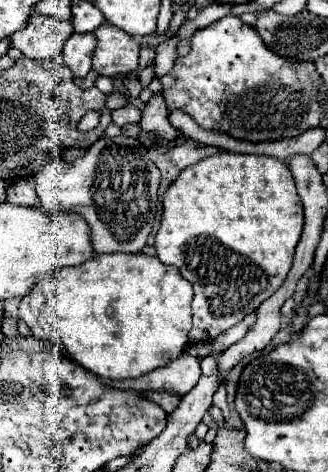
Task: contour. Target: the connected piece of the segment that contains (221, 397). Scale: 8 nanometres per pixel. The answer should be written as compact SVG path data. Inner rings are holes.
M221 384L216 393L214 394L212 404L218 406L218 408L221 409L224 419L228 419L230 417L230 411L227 405L227 395L224 384Z

